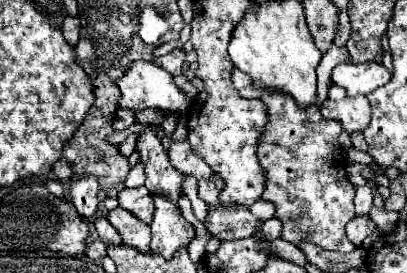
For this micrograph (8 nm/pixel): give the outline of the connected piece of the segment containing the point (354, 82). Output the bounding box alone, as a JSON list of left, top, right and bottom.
[332,63,390,97]

